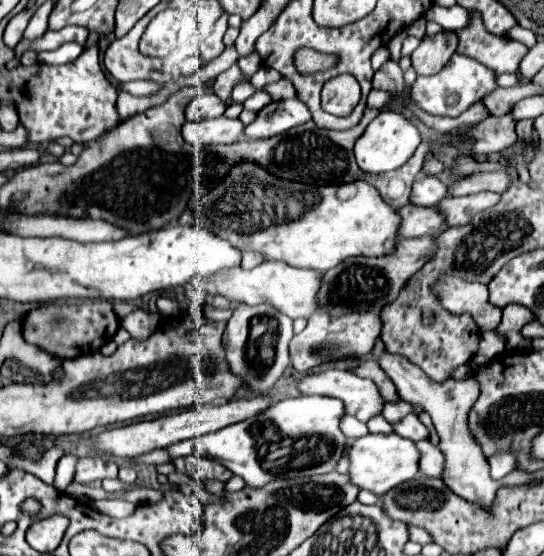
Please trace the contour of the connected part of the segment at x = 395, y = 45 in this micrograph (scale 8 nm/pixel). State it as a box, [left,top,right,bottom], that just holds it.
[388,30,407,60]

